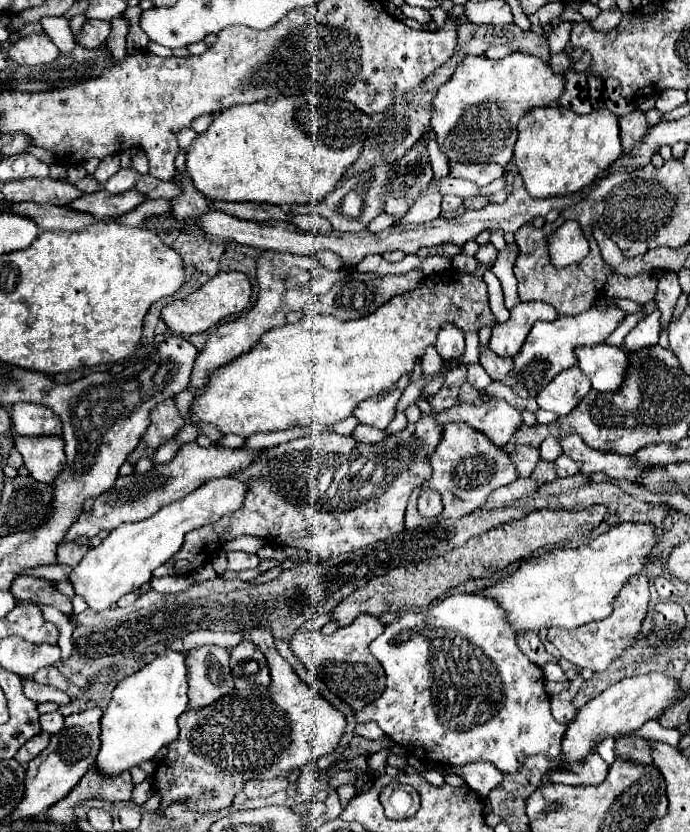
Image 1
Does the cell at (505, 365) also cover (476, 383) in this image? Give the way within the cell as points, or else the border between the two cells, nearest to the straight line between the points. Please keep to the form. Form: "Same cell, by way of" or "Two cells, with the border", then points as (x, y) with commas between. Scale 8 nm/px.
Two cells, with the border (479, 362), (483, 366), (483, 369), (485, 369), (485, 371), (487, 372), (487, 375), (489, 375), (489, 377), (492, 380)

